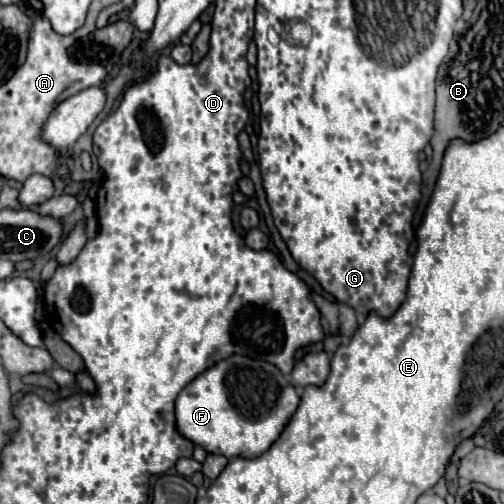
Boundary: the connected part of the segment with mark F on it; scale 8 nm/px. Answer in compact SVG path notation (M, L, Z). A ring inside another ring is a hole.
M231 355L197 375L175 401L177 433L207 453L235 457L257 457L265 453L283 433L299 405L295 387L283 373L261 359Z

